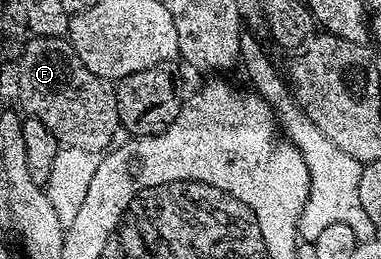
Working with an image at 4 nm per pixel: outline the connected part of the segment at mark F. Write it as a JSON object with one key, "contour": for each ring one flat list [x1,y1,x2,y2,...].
{"contour":[[33,36,28,40,30,42,22,48,21,59,17,62,20,109,28,117,41,121,62,147,82,150,90,156,108,151,114,145,113,137,119,134,121,124,114,83,95,76,64,37]]}

